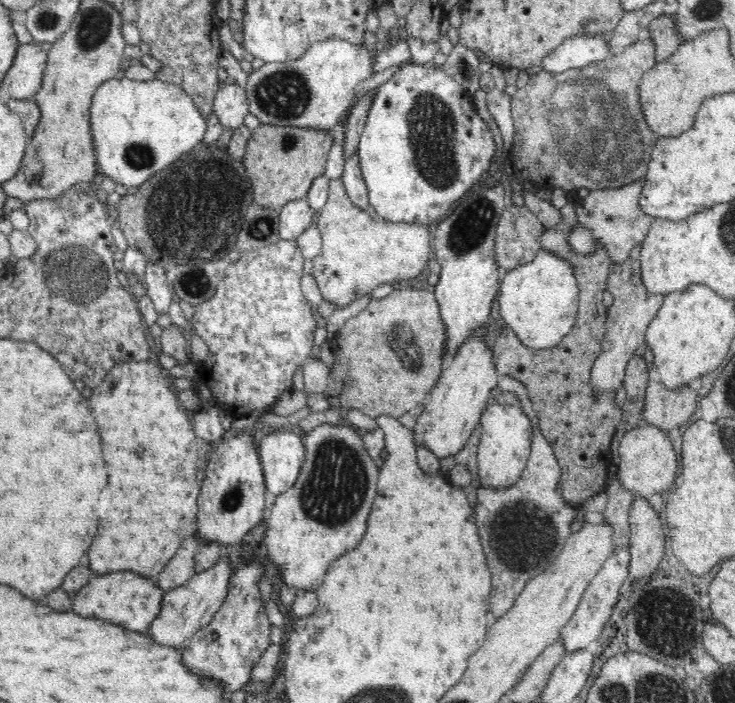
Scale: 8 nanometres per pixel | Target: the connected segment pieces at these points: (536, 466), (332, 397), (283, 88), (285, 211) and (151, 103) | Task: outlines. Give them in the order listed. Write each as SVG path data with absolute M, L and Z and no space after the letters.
M536 427L531 438L531 453L518 482L508 486L508 488L484 488L480 486L476 492L478 503L474 509L474 514L476 514L474 521L480 530L482 546L484 546L488 566L492 572L489 610L496 617L506 614L506 611L514 604L518 594L525 588L526 583L531 578L538 576L538 573L545 571L554 562L560 549L571 535L570 524L572 524L572 518L576 518L576 514L574 514L574 510L568 508L562 495L558 494L560 482L561 470L556 457L554 457L552 447Z
M394 288L387 297L372 299L364 310L349 318L331 344L334 364L333 369L329 370L329 384L324 393L329 406L335 411L339 410L340 423L349 424L345 412L350 408L357 408L373 419L378 415L398 418L406 411L424 404L429 390L440 376L445 354L446 326L440 318L435 293L425 288Z
M334 38L313 42L298 60L279 63L264 63L258 70L248 75L245 89L249 113L254 114L261 123L276 126L298 126L331 131L352 104L354 88L359 82L372 75L374 48L365 44L356 46L345 40Z
M306 198L288 202L279 212L281 240L295 241L308 226L315 224L316 212L310 208Z
M119 75L106 79L94 91L89 131L95 160L105 176L126 187L139 187L202 142L206 118L180 86L158 78L138 82Z

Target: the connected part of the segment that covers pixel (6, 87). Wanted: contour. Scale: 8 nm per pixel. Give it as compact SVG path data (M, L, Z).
M20 43L10 68L3 76L2 90L11 99L32 98L41 89L46 61L47 52L39 43Z

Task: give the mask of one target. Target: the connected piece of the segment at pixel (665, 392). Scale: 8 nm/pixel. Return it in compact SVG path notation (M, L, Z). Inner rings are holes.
M660 381L650 382L646 385L645 396L641 399L644 402L643 420L666 431L678 428L688 422L690 416L698 411L697 400L698 393L696 393L696 390L690 390L686 384L670 388L664 386Z

